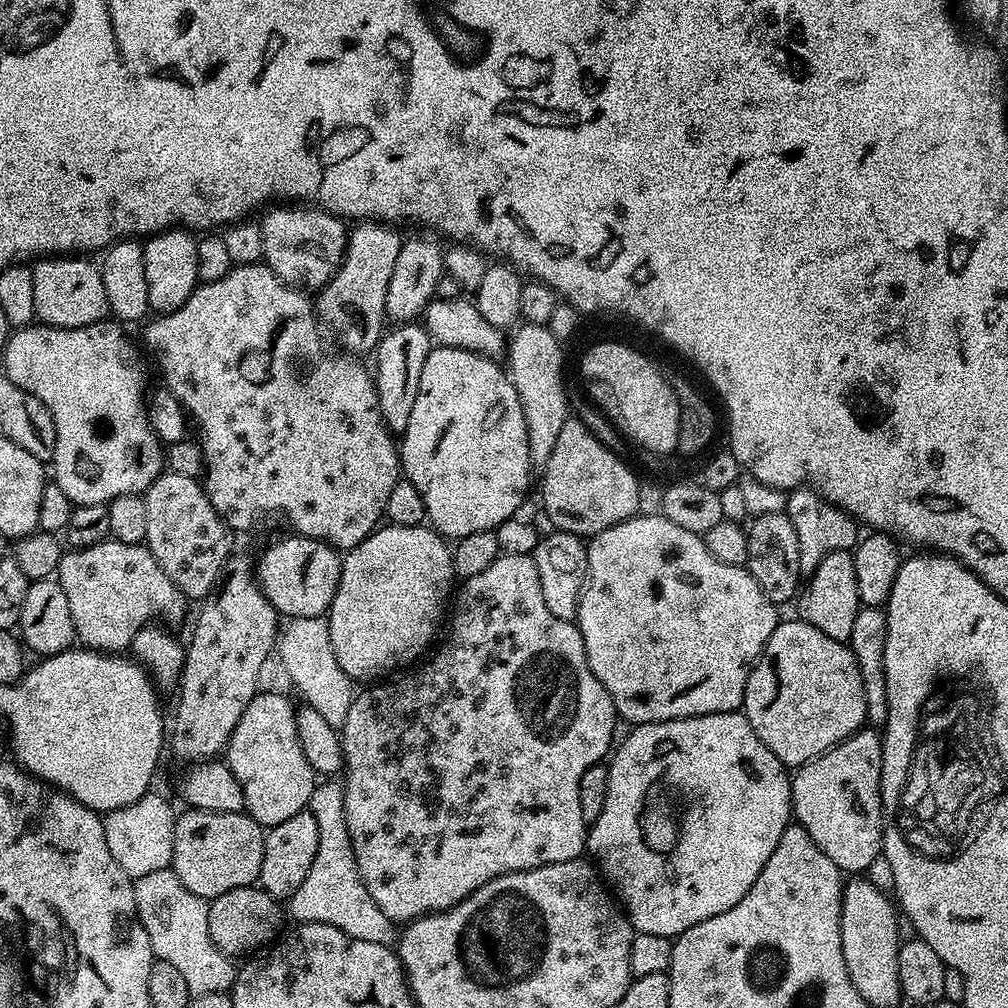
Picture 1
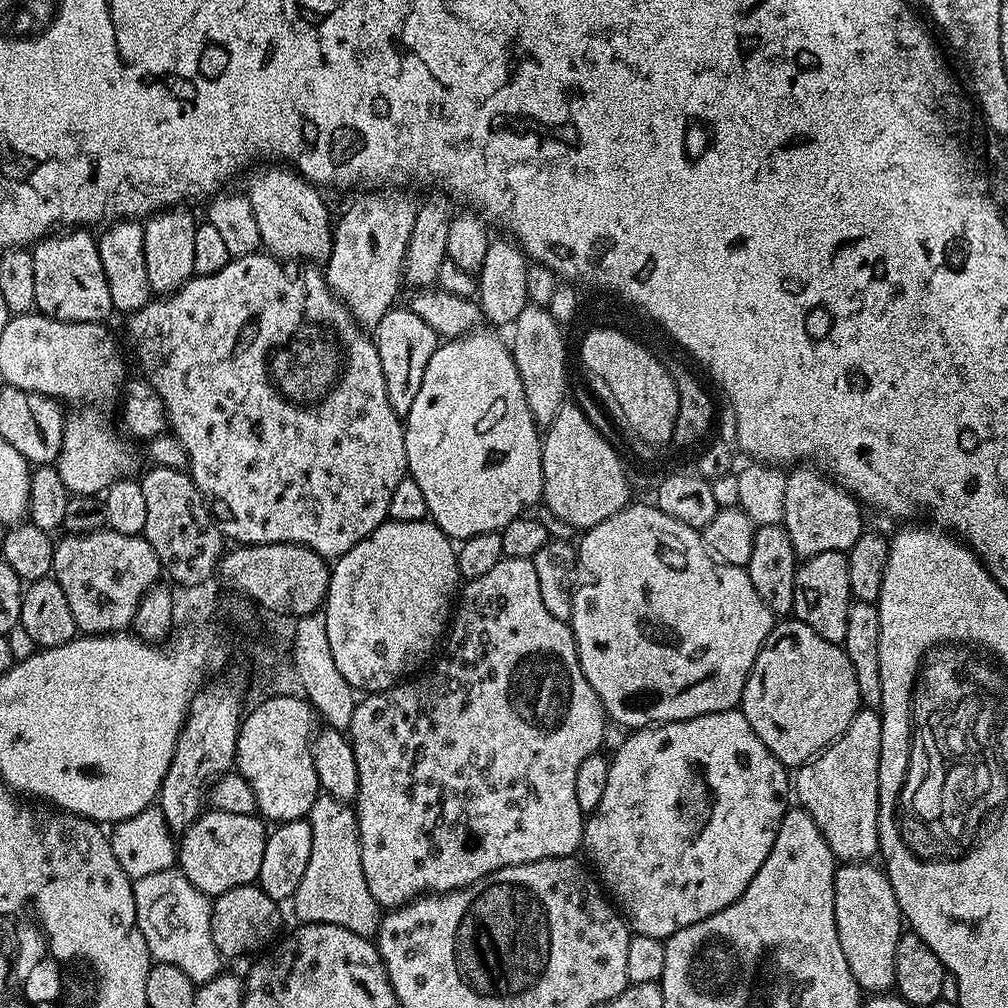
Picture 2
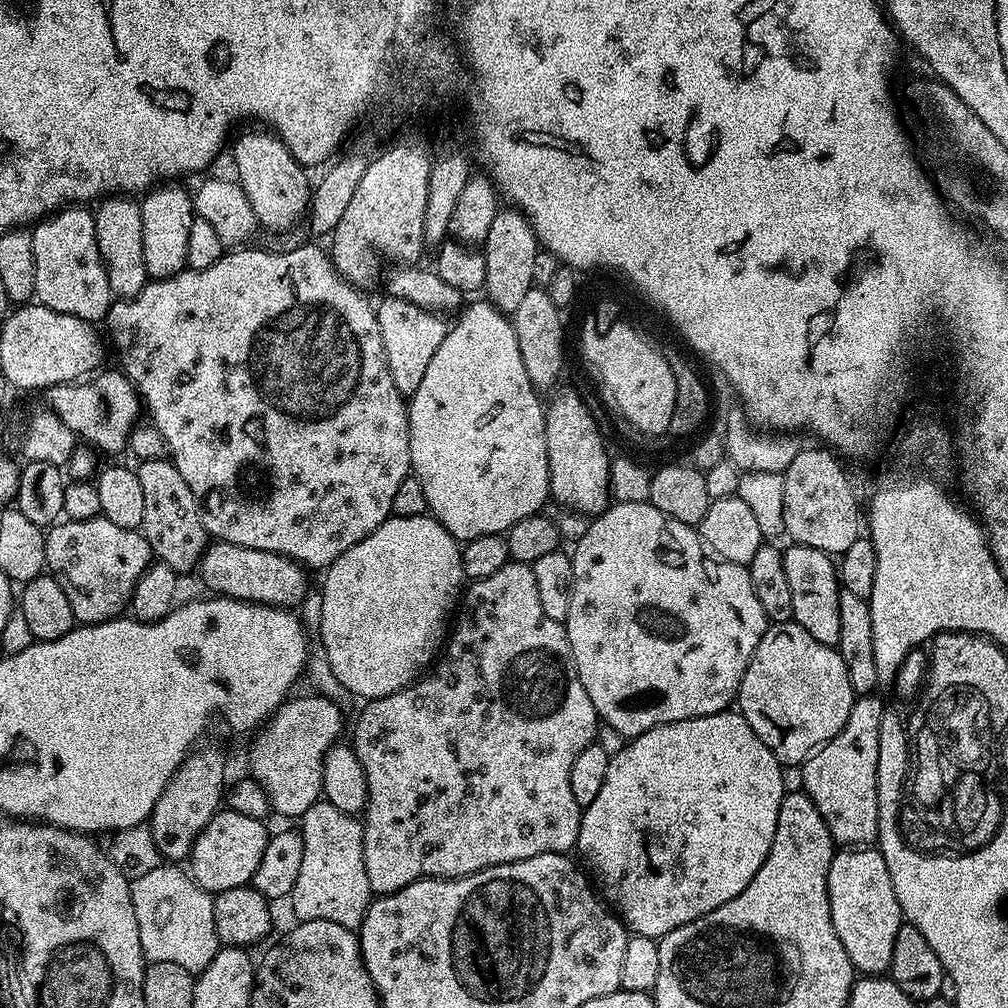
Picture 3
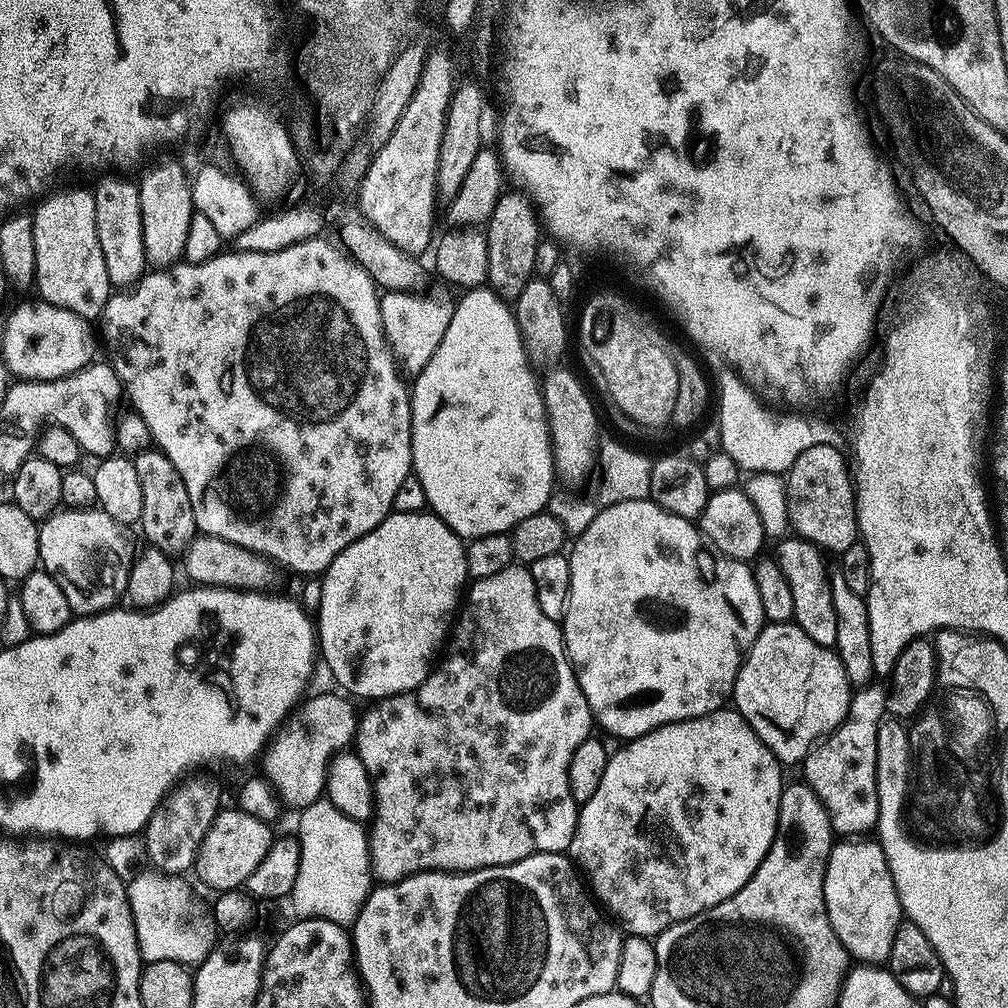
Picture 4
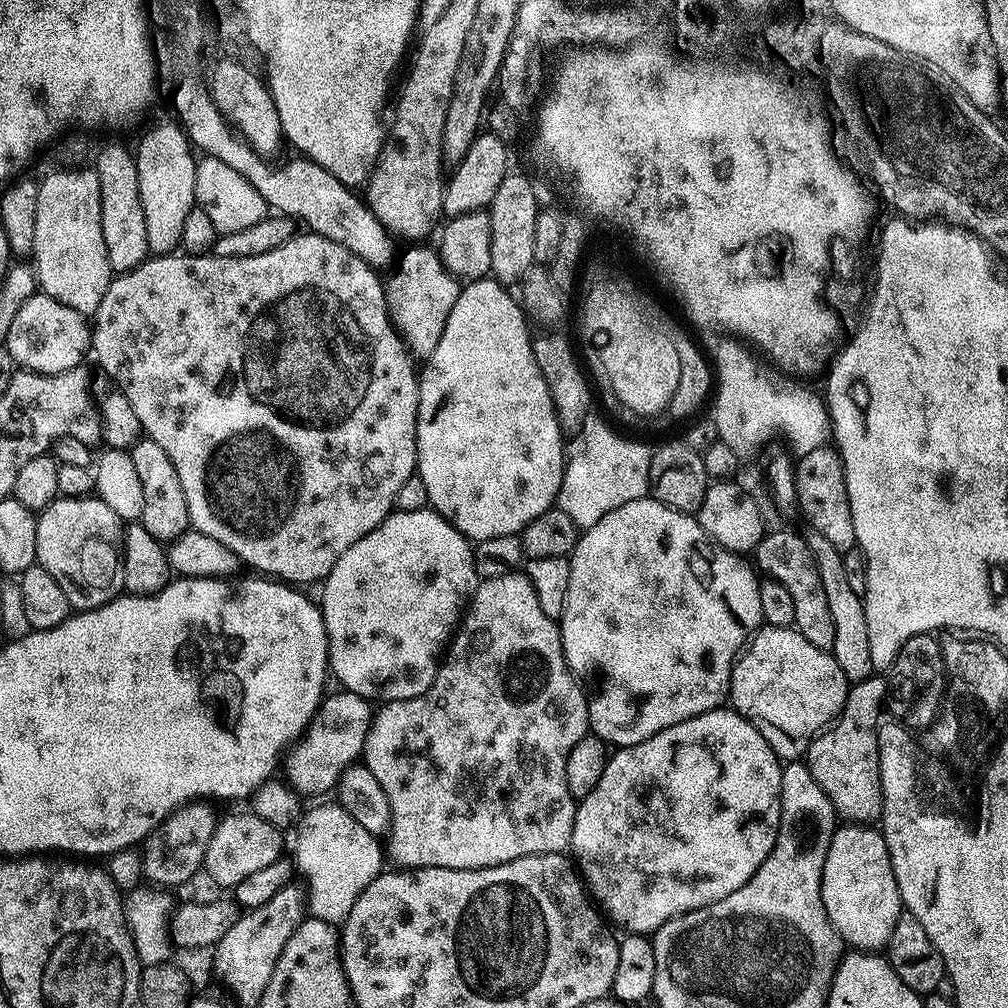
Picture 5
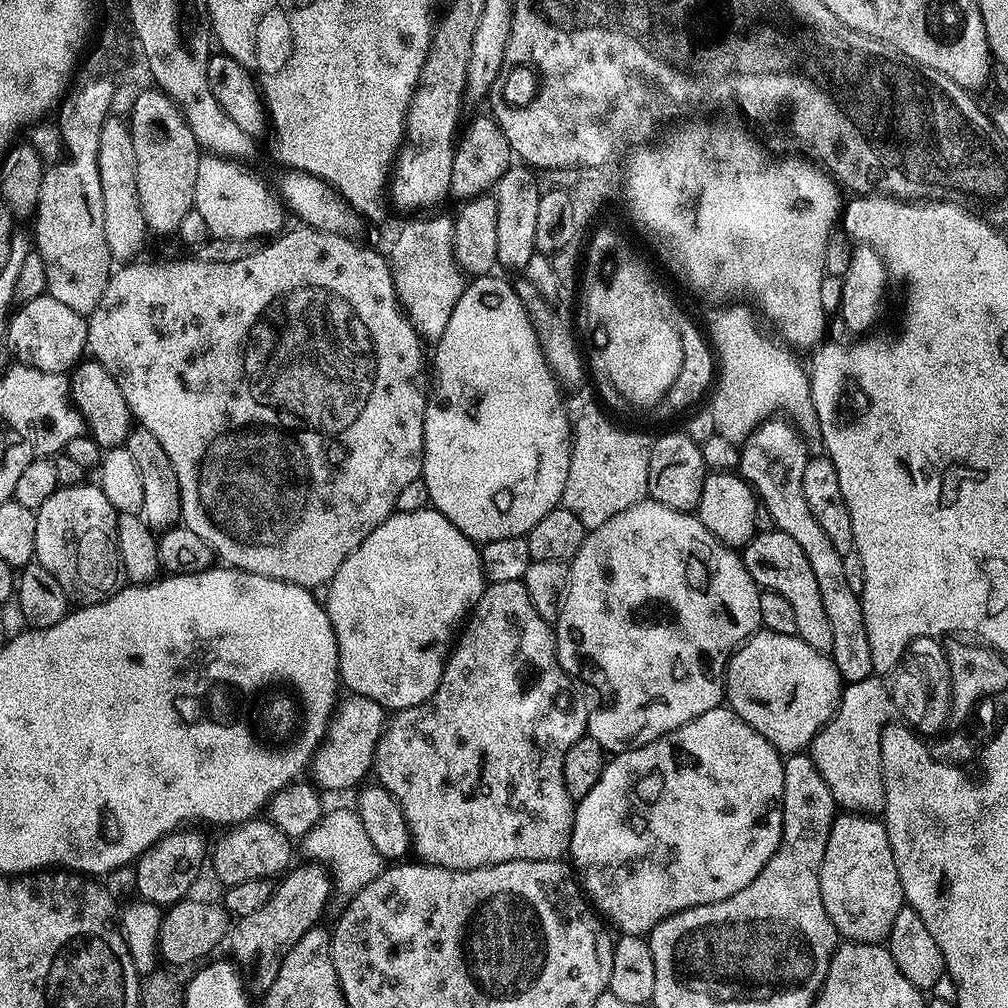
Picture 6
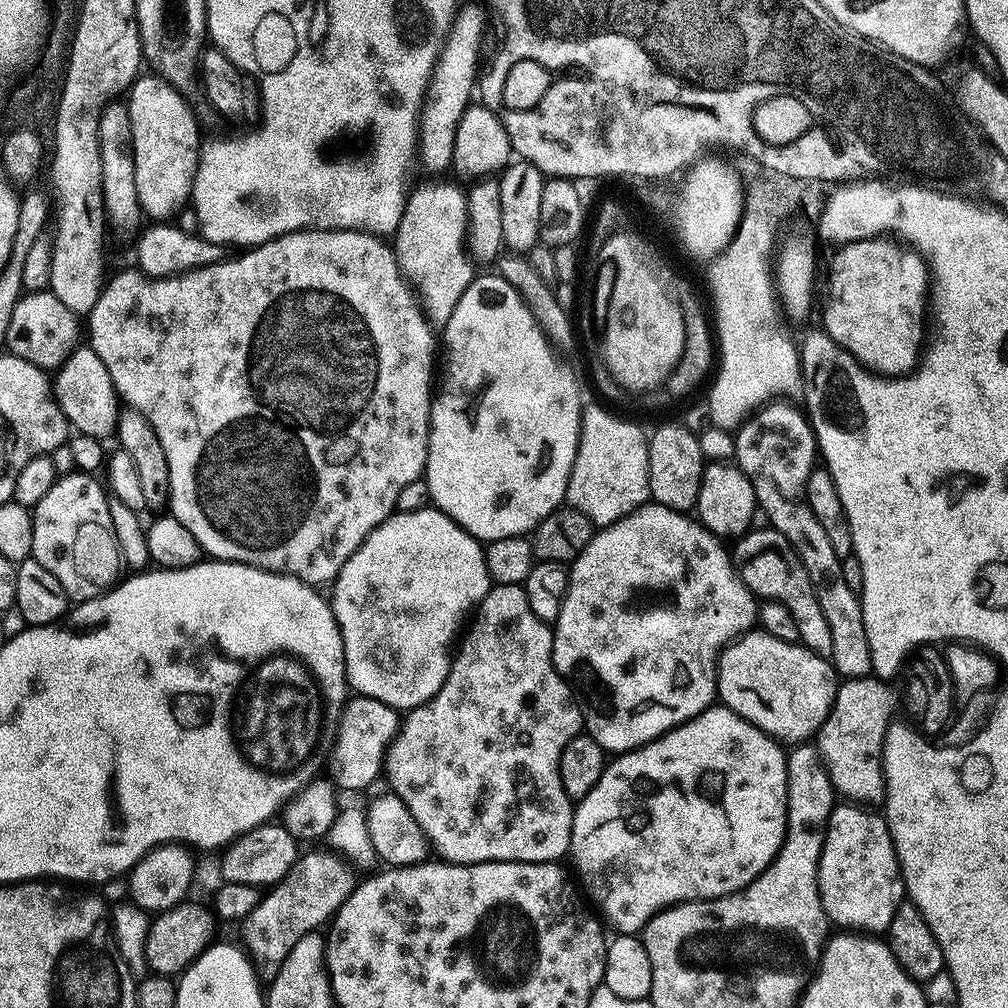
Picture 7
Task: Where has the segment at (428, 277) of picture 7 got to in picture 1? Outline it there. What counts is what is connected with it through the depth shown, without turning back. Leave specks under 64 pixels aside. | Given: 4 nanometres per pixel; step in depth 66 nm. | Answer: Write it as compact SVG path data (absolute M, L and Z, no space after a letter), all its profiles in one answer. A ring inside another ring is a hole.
M416 322L396 324L389 327L380 337L374 349L374 379L378 406L384 419L384 425L393 434L403 434L410 422L410 414L414 410L414 398L418 398L418 382L422 382L422 366L426 366L426 358L434 347L434 341L428 329Z

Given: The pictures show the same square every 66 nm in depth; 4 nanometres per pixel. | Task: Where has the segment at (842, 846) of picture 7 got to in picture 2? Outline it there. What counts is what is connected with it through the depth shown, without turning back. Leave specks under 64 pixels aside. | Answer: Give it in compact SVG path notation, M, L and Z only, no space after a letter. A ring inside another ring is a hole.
M844 862L837 867L834 878L834 918L838 926L838 942L842 942L842 954L850 965L854 982L868 994L884 994L896 983L894 974L894 950L898 950L898 938L902 931L900 907L894 898L894 890L883 867L872 862Z

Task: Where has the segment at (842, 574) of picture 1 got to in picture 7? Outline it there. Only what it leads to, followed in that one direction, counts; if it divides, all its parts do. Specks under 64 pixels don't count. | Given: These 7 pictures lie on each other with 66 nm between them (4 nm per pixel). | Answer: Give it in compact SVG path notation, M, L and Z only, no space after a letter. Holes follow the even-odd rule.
M771 526L763 527L745 532L743 536L735 541L736 549L731 549L730 557L741 583L752 592L754 597L759 598L761 601L776 601L784 606L786 610L790 610L790 614L794 614L794 622L798 622L800 643L805 648L809 648L814 654L825 658L831 657L834 645L830 638L830 625L826 622L826 614L822 614L822 606L818 606L818 598L814 594L812 583L802 566L800 556L790 546L790 542L786 542L786 538L782 534L778 534Z

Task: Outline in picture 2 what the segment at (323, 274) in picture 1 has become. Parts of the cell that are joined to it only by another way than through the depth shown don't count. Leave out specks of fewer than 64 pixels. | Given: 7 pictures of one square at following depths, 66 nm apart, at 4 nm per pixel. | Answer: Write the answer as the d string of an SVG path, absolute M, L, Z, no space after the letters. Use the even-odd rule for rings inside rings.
M276 162L269 164L272 165L268 169L260 168L253 174L246 189L263 251L281 262L327 262L332 253L334 220L328 217L328 208L320 197L321 189L309 184L291 167Z

